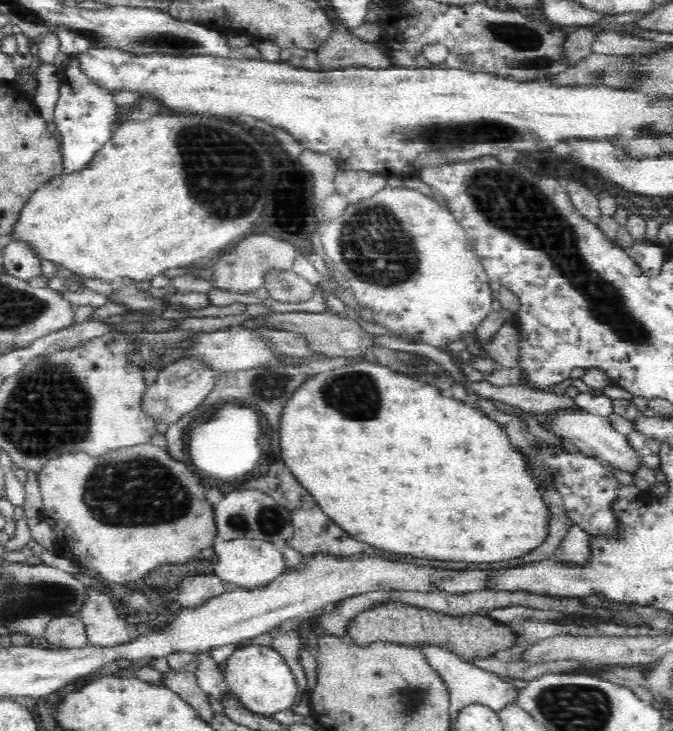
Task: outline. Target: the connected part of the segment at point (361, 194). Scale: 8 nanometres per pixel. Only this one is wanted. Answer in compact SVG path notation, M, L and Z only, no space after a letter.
M338 168L333 176L333 188L356 204L380 192L386 186L386 181L387 177L378 173Z

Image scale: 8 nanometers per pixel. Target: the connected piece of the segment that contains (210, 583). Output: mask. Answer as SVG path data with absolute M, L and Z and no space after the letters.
M214 571L202 574L188 574L182 578L176 588L175 606L204 604L205 600L228 592L231 582L220 578Z

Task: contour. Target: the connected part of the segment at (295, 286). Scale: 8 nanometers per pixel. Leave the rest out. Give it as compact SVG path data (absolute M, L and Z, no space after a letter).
M293 271L268 274L266 276L266 289L270 296L284 304L304 305L318 294L319 287L310 284L308 280Z

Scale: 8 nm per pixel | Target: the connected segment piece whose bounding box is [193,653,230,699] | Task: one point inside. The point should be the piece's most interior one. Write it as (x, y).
(211, 680)

